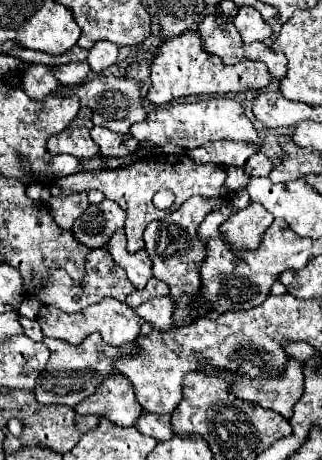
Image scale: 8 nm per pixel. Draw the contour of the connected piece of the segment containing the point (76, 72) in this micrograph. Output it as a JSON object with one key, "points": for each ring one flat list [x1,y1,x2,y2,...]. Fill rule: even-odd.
{"points":[[69,62,69,64,61,64,57,68,57,80,61,80,61,84,81,84,89,78,89,64,87,62]]}

